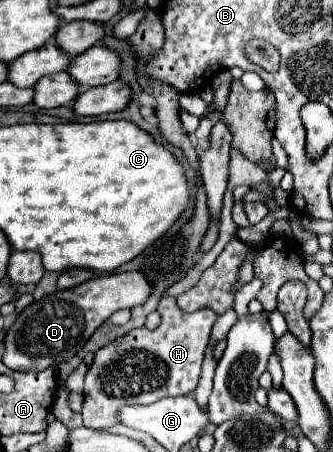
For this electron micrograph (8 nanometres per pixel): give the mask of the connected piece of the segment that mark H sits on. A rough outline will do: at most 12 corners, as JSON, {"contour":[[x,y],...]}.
{"contour":[[169,296],[159,328],[95,352],[83,424],[121,424],[125,404],[197,386],[217,314]]}

